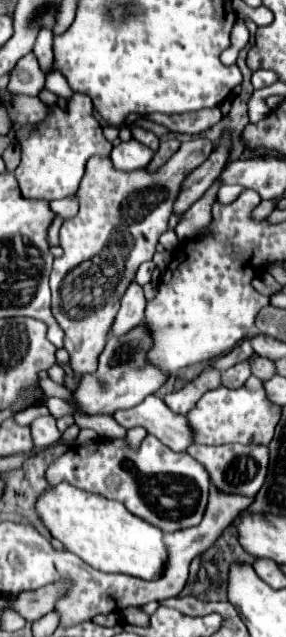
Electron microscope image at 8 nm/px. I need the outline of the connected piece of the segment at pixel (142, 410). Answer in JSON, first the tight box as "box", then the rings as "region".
{"box":[112,395,192,451],"region":[[[148,395],[140,405],[120,409],[112,417],[126,429],[144,427],[172,451],[186,451],[186,447],[192,443],[192,431],[184,415],[172,413],[156,395]]]}

